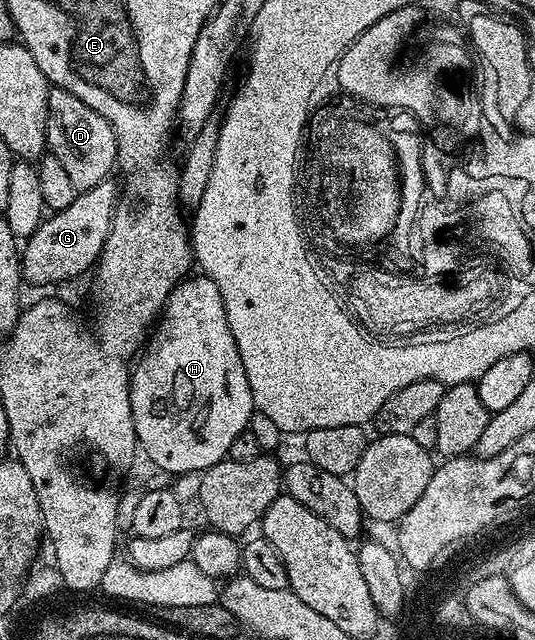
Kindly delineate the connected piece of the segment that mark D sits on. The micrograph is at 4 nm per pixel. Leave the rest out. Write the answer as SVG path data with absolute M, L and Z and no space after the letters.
M52 87L47 94L47 147L50 155L64 164L76 193L89 190L97 186L97 182L108 179L119 158L113 126L109 126L97 110L85 106L81 98L73 98L69 90L57 87Z

